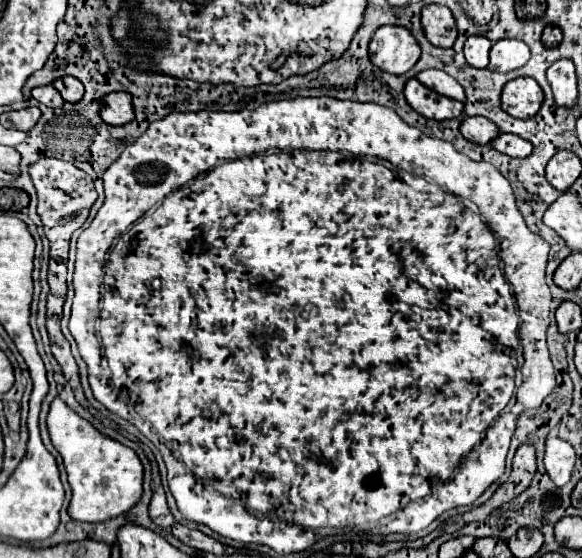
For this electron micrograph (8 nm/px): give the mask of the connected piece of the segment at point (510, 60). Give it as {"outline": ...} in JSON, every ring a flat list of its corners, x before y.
{"outline":[[502,39,492,45,490,49,490,71,498,73,508,73,518,67,522,67,530,57,530,49,524,41,520,39]]}

